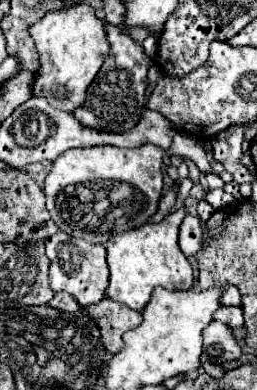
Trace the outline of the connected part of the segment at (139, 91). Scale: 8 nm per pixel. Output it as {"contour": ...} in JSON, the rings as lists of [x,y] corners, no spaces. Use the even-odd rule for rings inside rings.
{"contour":[[[108,22],[104,28],[110,40],[110,56],[104,60],[100,72],[90,84],[86,102],[78,110],[74,110],[74,116],[90,128],[110,130],[110,132],[128,130],[130,126],[136,126],[138,120],[142,118],[146,106],[146,88],[148,88],[146,76],[148,68],[152,66],[152,58],[144,52],[144,48],[138,42],[130,38],[130,34],[124,28]]]}

